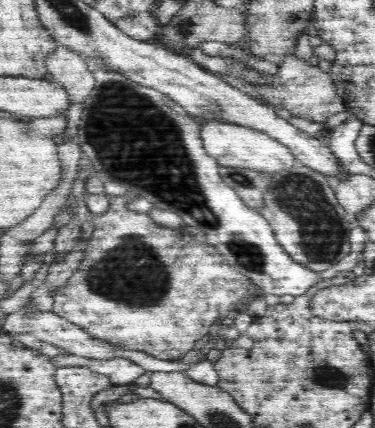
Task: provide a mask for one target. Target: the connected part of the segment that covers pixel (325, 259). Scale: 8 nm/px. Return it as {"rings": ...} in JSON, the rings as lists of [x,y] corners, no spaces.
{"rings":[[[299,164],[289,171],[274,173],[259,214],[269,223],[285,253],[311,271],[325,271],[351,251],[349,233],[357,226],[355,216],[339,204],[329,178],[311,167]]]}

